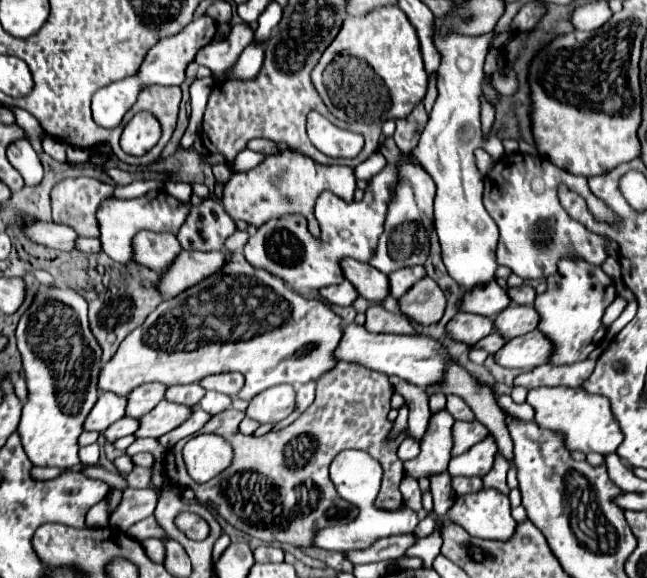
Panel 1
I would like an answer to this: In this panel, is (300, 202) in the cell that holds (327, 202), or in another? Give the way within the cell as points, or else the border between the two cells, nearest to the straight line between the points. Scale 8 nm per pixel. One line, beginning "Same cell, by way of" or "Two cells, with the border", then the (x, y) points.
Two cells, with the border (319, 230), (319, 222), (317, 222), (317, 216), (315, 216), (314, 211), (316, 201), (324, 191), (332, 192), (343, 200), (353, 200)

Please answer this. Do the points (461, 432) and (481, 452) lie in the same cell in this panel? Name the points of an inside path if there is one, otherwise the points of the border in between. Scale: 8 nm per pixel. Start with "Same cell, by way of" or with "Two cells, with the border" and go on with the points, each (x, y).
Two cells, with the border (451, 457), (457, 457), (465, 453), (477, 442), (483, 441), (490, 435)

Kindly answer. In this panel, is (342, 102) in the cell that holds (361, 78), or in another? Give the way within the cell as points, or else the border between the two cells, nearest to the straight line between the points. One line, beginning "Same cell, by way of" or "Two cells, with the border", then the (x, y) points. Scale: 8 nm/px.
Same cell, by way of (355, 93)

